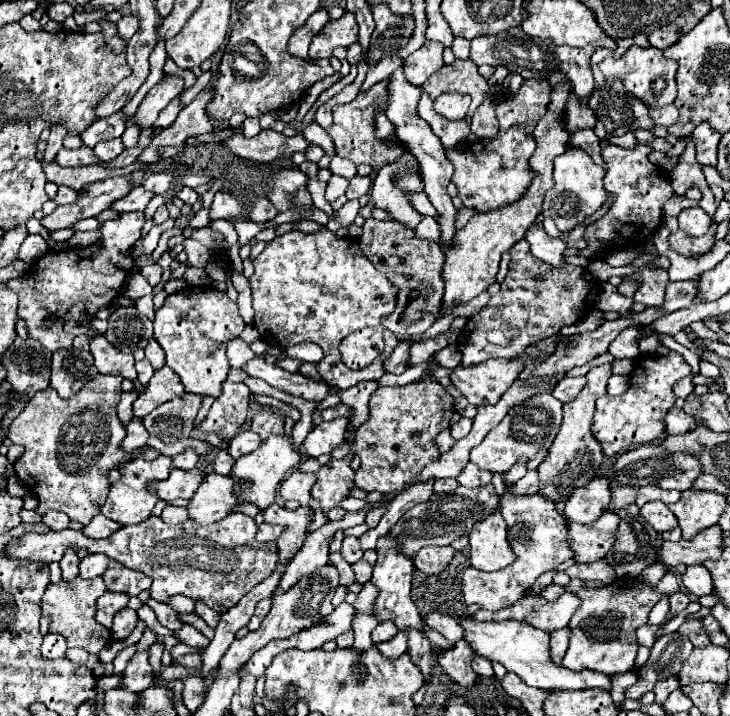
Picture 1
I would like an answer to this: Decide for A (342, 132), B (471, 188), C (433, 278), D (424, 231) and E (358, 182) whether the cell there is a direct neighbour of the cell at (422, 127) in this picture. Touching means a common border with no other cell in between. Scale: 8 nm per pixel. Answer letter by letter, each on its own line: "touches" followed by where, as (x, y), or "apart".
A: touches (387, 94)
B: touches (450, 162)
C: touches (441, 247)
D: touches (439, 229)
E: apart

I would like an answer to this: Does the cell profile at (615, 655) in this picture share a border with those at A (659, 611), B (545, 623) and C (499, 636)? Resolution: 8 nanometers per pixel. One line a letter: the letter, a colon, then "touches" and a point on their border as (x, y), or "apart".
A: touches (655, 605)
B: touches (577, 608)
C: touches (584, 669)

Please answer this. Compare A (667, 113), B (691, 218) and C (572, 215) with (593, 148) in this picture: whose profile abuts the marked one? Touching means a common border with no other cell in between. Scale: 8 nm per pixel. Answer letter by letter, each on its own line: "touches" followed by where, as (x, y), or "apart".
A: apart
B: apart
C: touches (588, 154)

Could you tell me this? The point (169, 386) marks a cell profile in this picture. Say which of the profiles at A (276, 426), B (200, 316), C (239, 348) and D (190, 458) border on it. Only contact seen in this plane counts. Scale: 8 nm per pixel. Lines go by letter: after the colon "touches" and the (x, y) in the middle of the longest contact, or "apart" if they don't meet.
A: apart
B: touches (177, 375)
C: apart
D: apart

